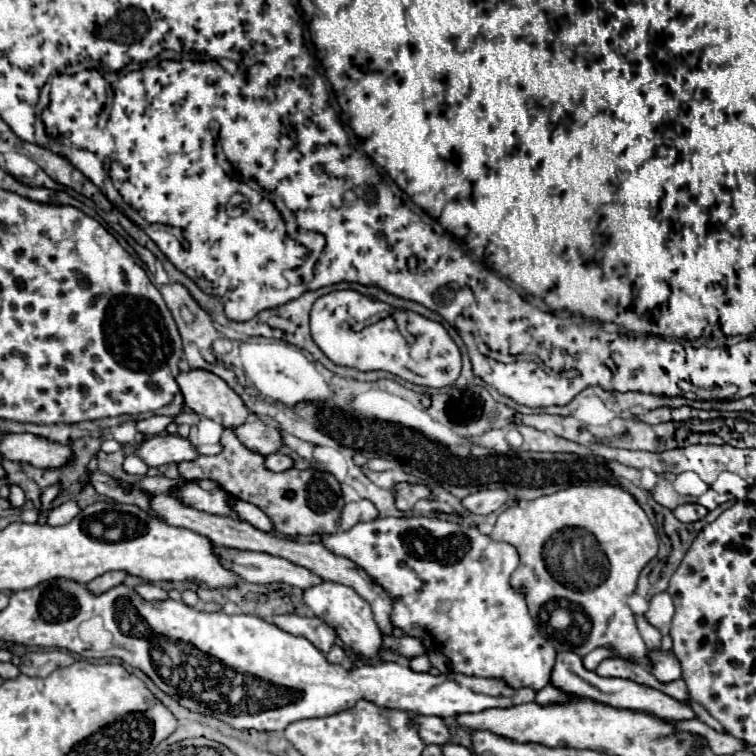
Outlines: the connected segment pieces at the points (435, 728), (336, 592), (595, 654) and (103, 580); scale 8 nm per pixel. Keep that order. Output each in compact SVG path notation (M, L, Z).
M414 716L414 722L418 722L420 736L426 744L444 746L452 740L450 730L444 726L442 718L438 718L438 716Z
M322 582L304 592L304 602L326 626L330 626L336 632L336 636L342 640L346 650L356 654L354 666L382 662L382 658L380 658L380 652L384 650L382 632L374 622L370 604L364 598L360 598L352 588L348 588L344 584L334 584L334 582Z
M597 648L590 654L582 657L582 662L587 670L595 671L602 660L613 657L616 657L616 655L608 648Z
M106 572L106 574L98 576L98 578L94 578L92 582L88 582L86 588L88 588L92 594L98 596L98 594L104 594L104 592L108 592L110 588L122 584L124 578L126 578L126 572Z

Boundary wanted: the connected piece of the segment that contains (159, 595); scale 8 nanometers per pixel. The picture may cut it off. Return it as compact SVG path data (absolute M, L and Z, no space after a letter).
M140 584L136 586L136 592L144 598L144 600L168 600L168 592L162 590L156 584Z

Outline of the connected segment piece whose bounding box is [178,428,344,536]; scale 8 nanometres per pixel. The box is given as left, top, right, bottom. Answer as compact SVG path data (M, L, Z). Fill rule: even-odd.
M226 428L222 438L222 452L216 456L198 456L196 460L178 464L178 474L184 480L214 480L222 490L236 496L238 500L258 506L284 536L312 536L312 534L334 534L338 516L344 500L340 494L340 482L332 474L318 470L288 468L284 472L270 472L264 466L264 456L250 452L234 434Z

